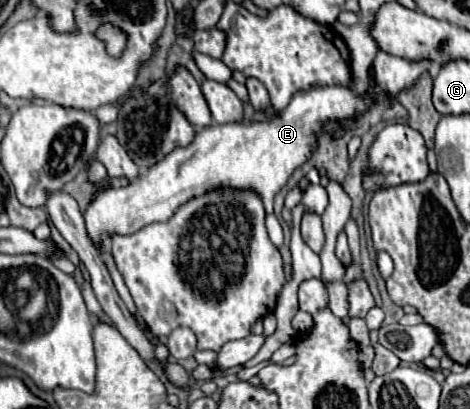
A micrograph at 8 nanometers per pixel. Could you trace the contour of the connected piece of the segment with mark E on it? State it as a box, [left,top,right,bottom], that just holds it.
[84,50,432,246]

